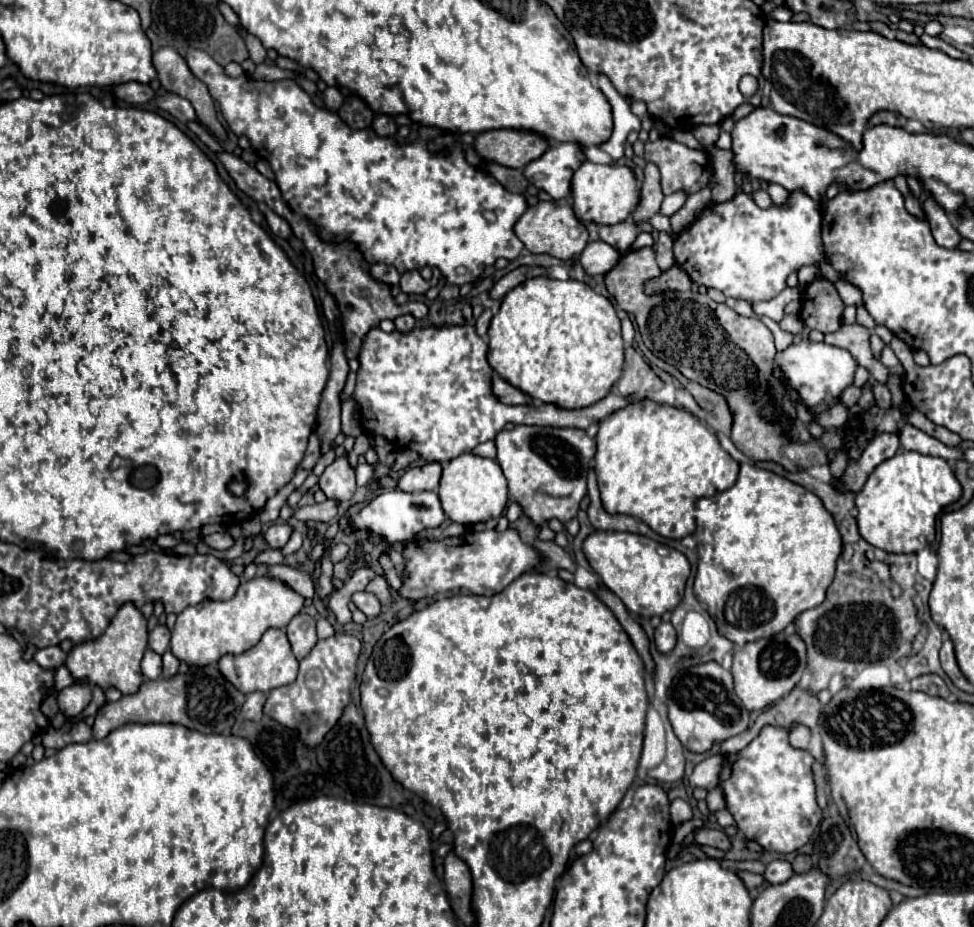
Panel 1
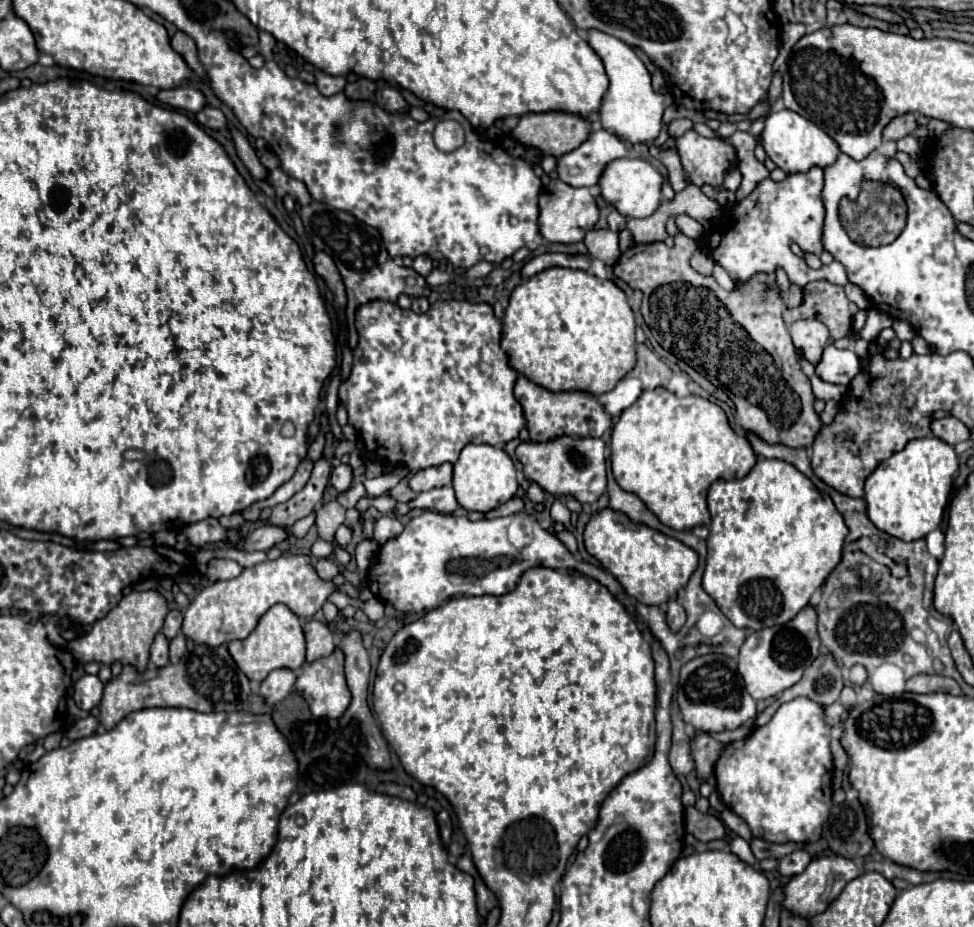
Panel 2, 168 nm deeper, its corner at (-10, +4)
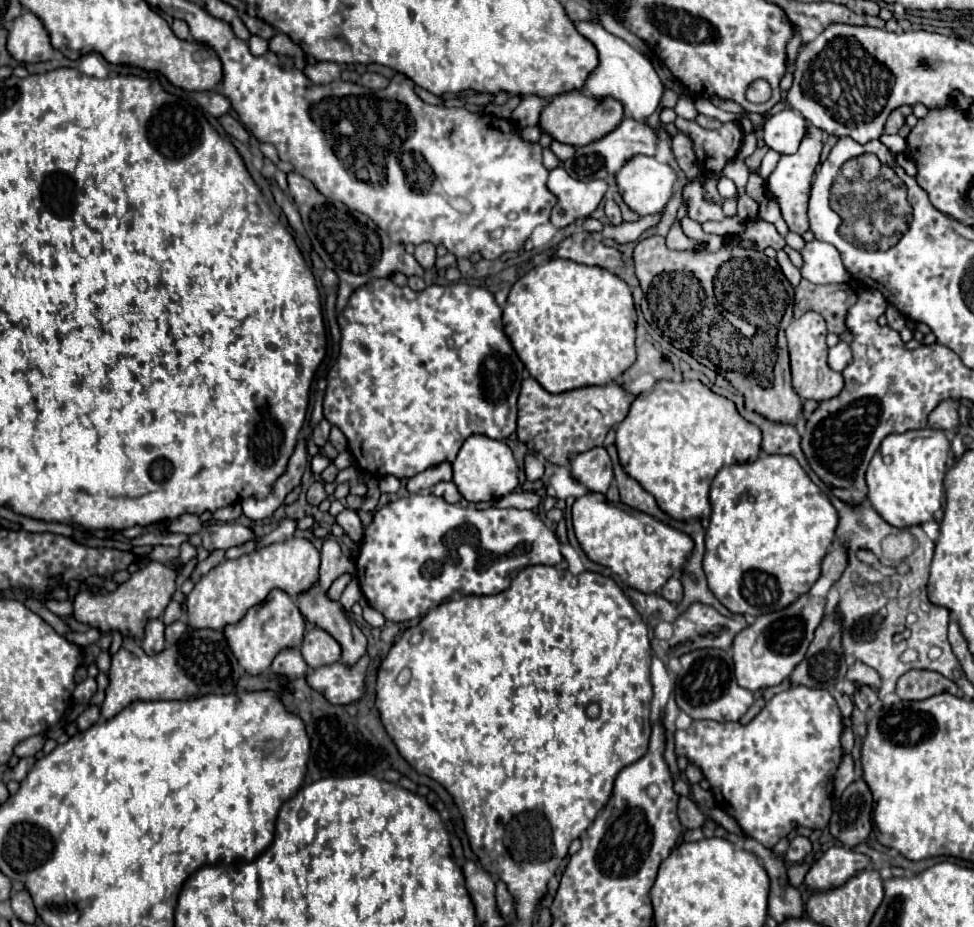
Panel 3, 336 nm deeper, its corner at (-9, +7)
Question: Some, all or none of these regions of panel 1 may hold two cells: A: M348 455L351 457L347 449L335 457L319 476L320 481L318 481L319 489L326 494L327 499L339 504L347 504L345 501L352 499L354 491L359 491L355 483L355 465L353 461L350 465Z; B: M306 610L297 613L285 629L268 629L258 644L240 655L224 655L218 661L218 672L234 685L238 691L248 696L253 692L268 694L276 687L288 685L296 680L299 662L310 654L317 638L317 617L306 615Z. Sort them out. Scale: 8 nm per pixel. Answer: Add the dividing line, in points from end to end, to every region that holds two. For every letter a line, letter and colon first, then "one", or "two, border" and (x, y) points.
A: one
B: two, border (285, 629), (292, 654), (298, 662)

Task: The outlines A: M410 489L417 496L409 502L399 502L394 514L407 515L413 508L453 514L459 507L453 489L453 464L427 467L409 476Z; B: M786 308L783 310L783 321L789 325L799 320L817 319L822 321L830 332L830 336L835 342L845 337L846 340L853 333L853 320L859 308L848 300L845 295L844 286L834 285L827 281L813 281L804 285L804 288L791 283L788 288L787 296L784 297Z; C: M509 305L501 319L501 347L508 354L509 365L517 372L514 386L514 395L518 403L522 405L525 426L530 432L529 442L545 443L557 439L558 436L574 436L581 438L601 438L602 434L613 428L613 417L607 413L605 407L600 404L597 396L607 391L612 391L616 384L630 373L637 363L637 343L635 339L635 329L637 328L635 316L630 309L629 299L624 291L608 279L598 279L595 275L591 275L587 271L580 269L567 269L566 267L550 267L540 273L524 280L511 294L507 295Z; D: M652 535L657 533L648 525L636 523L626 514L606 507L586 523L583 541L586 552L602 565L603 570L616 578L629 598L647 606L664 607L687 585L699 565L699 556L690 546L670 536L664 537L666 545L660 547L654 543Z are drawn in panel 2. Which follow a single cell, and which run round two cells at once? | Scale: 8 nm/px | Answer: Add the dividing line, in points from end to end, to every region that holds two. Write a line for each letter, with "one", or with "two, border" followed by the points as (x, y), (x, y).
A: two, border (452, 486), (438, 486), (423, 490), (417, 494)
B: two, border (803, 288), (801, 301), (796, 306), (786, 307)
C: two, border (517, 375), (519, 373), (523, 374), (533, 382), (552, 391), (584, 390), (596, 396)
D: one

